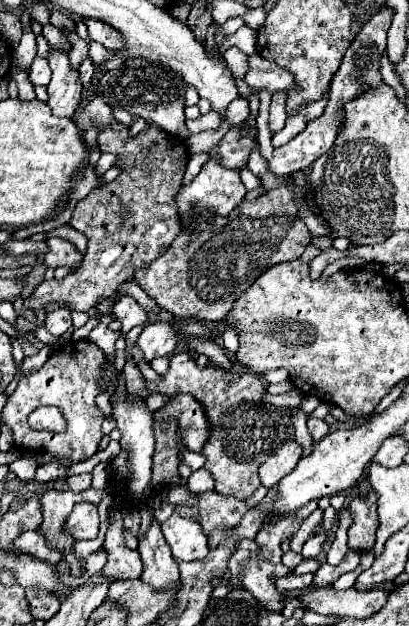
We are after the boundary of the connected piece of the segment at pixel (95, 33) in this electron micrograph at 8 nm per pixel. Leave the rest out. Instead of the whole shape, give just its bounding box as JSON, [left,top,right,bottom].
[84,19,122,49]

